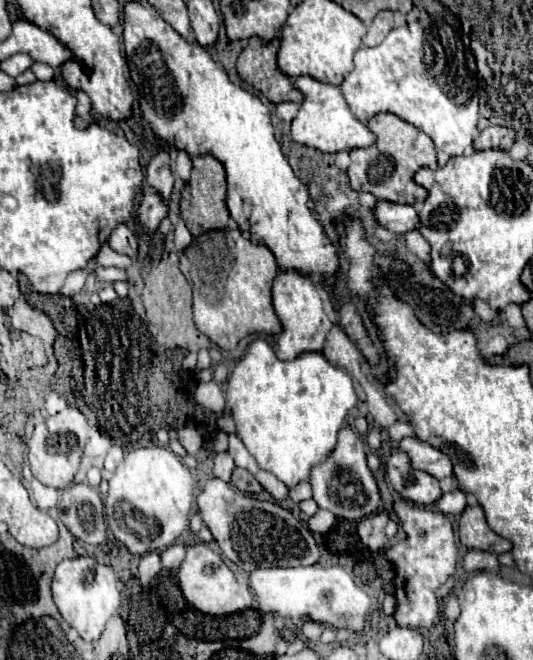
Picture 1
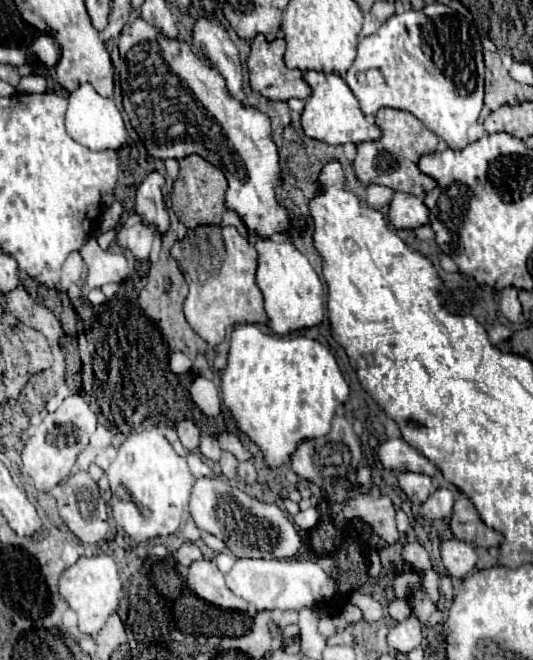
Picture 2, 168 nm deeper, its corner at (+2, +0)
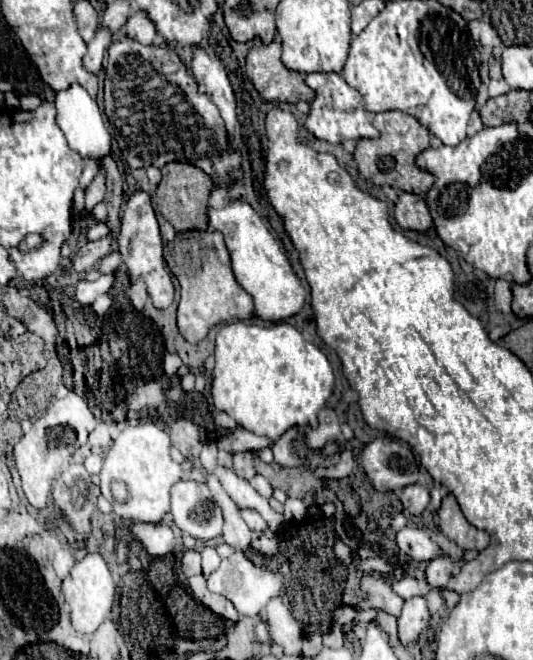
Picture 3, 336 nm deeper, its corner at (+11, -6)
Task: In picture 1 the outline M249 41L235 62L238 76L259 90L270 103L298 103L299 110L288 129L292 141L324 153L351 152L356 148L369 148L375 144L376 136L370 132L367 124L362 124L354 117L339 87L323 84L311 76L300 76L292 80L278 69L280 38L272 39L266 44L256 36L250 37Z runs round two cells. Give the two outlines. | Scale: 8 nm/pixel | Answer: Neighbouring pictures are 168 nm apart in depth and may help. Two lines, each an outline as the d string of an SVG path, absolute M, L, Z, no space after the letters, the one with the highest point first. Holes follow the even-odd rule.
M256 36L250 37L249 41L235 62L238 76L259 90L270 103L278 105L281 102L295 102L301 105L303 94L294 88L292 79L278 69L280 38L266 44Z
M311 76L296 77L292 83L304 98L288 129L292 141L324 153L351 152L375 144L376 136L370 132L367 124L362 124L354 117L339 87L323 84Z

